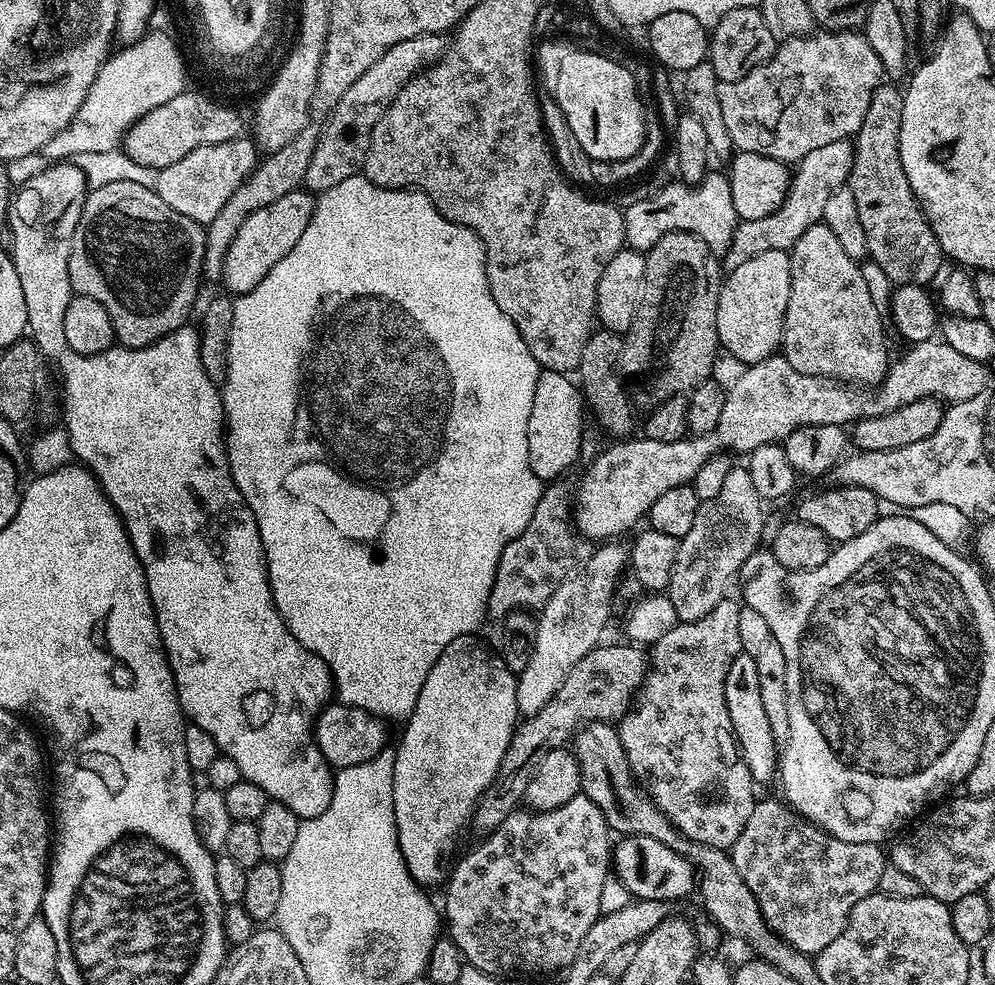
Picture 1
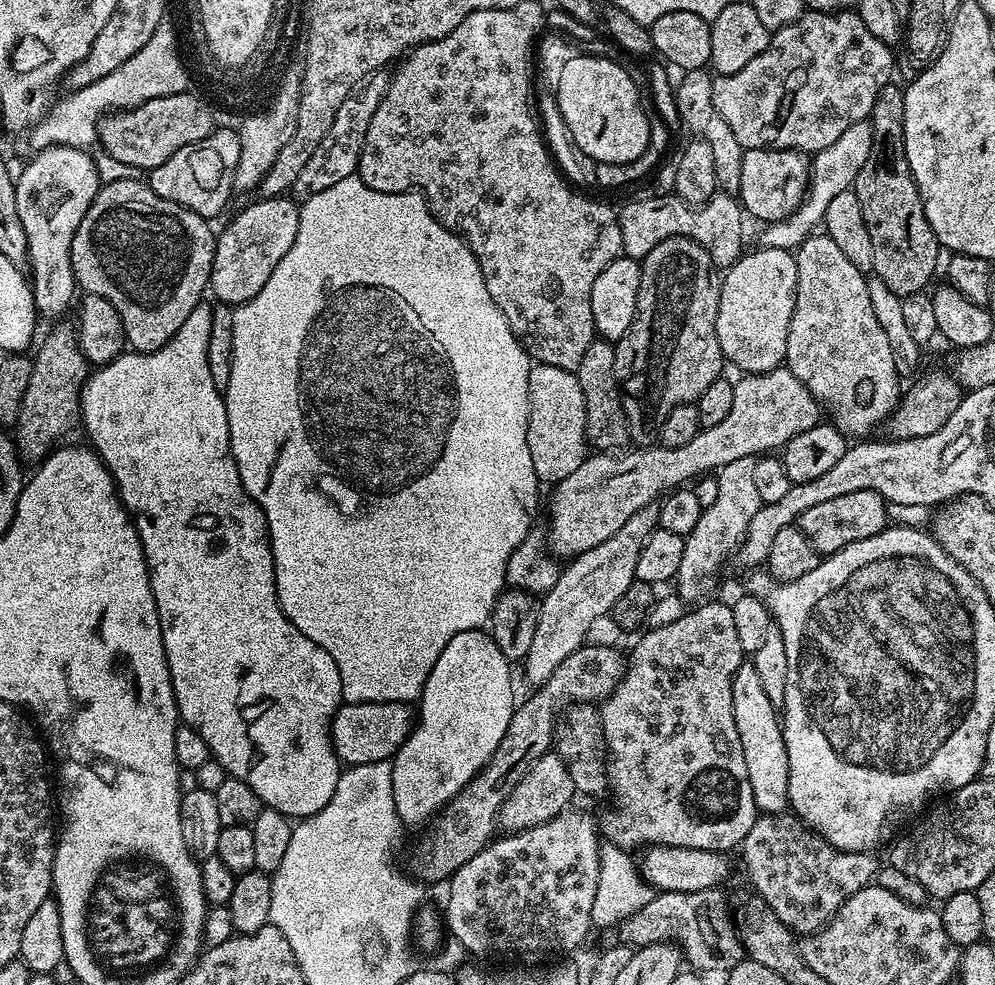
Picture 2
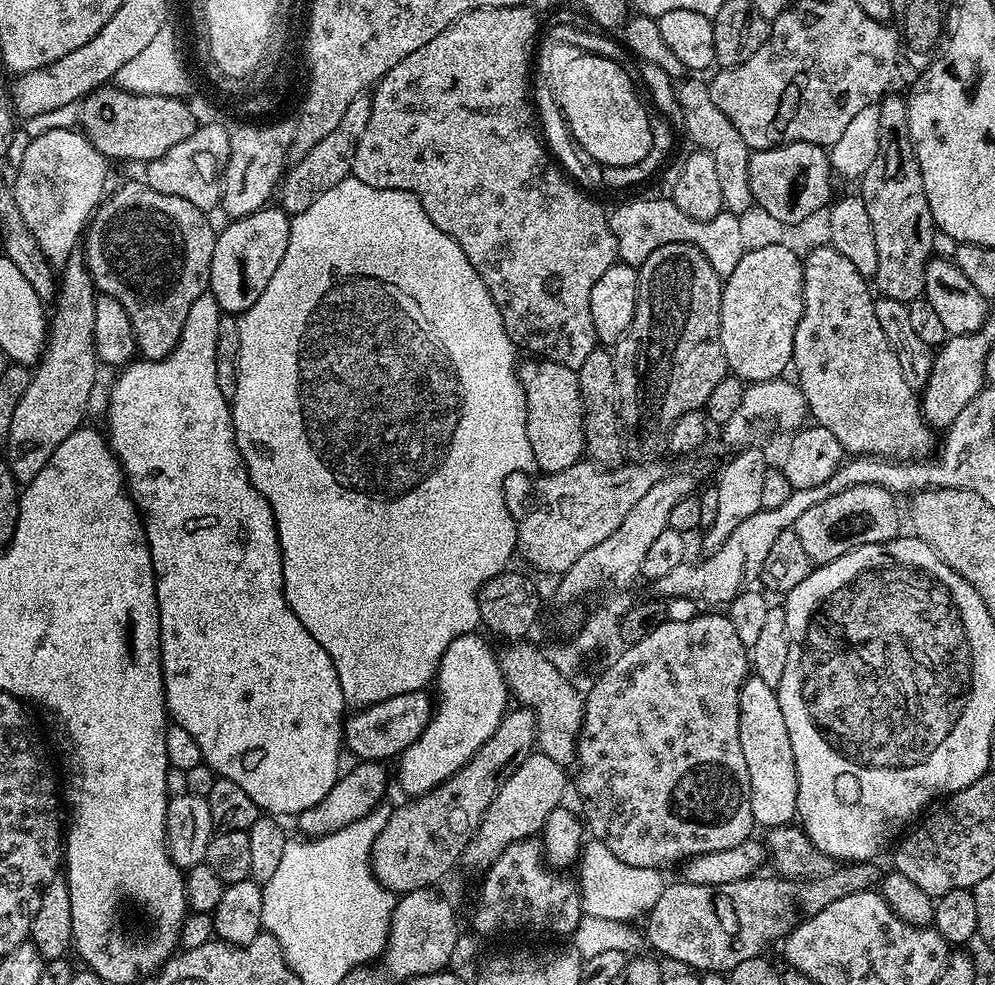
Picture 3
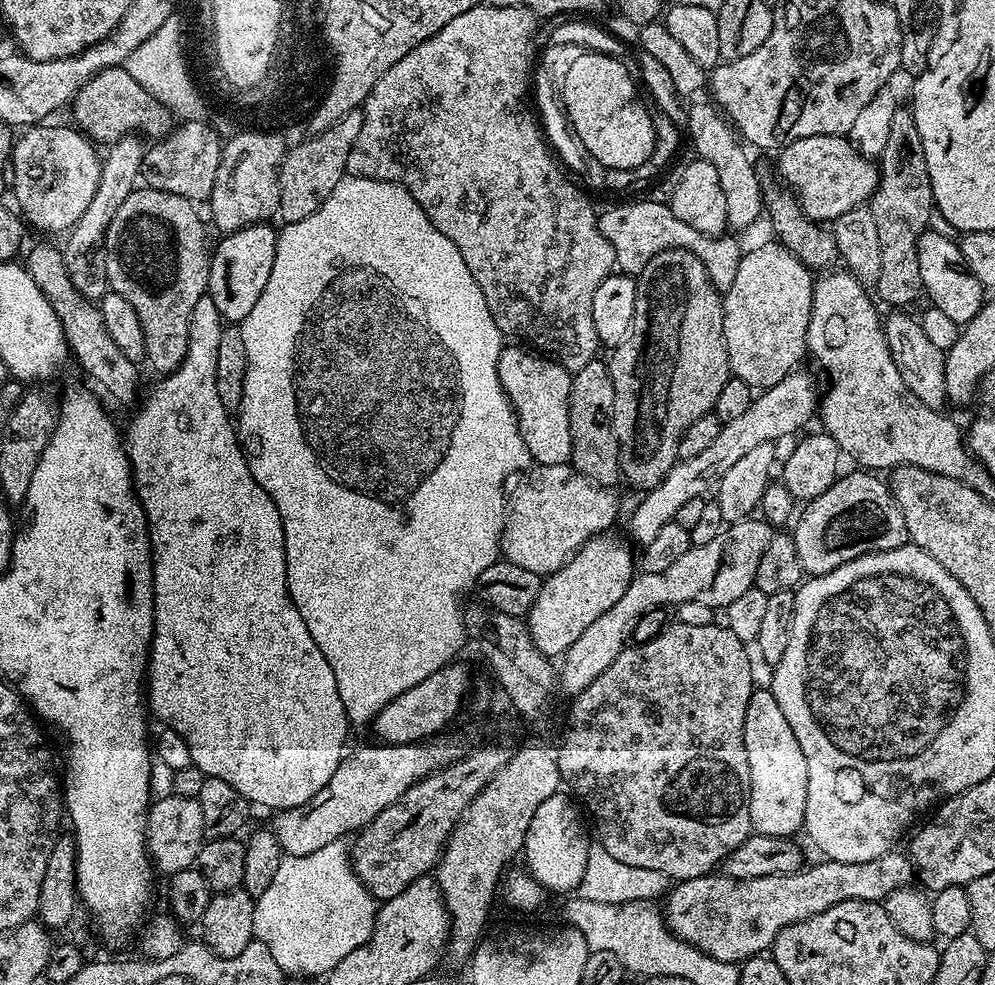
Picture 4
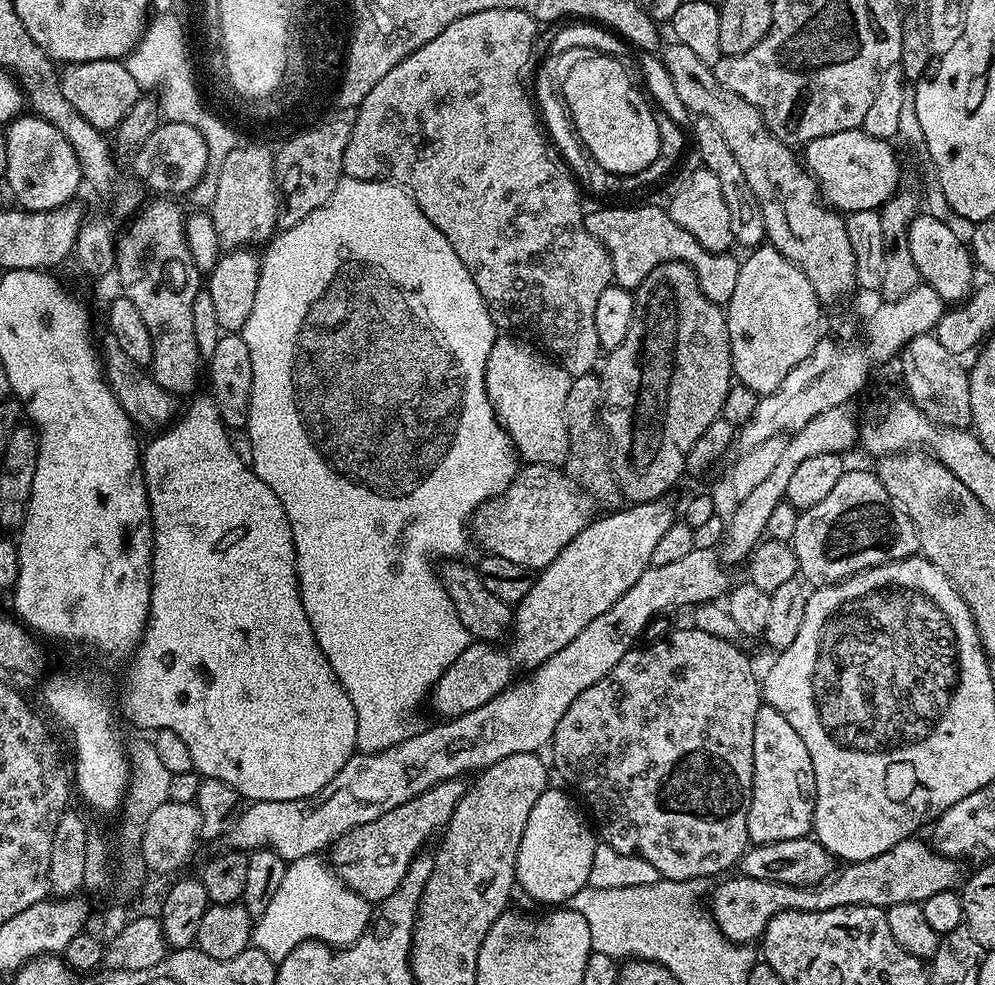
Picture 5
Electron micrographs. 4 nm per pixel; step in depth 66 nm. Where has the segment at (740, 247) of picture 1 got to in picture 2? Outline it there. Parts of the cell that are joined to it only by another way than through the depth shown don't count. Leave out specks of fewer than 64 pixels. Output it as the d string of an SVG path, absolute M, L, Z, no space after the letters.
M868 120L858 122L845 130L842 138L834 142L834 146L826 146L815 153L810 160L808 173L808 191L804 194L804 203L800 204L785 220L773 220L765 223L760 232L759 243L765 248L787 248L795 250L807 237L813 235L823 225L826 206L842 190L852 188L858 178L858 170L866 164L866 158L870 156L872 149L872 126Z

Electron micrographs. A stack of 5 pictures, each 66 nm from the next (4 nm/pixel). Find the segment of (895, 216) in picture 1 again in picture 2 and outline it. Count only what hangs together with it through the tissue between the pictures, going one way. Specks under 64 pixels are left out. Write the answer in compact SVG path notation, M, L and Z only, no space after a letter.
M889 82L882 86L872 107L872 149L866 158L854 191L858 194L858 206L862 206L862 218L866 218L866 230L870 230L870 243L874 246L872 272L898 297L924 292L936 272L942 249L922 206L918 186L910 174L904 149L904 88Z

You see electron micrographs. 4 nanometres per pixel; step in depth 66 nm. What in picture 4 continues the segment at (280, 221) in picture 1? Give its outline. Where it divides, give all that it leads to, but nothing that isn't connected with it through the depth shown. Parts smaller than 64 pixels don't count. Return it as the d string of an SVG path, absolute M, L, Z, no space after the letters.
M267 223L244 227L237 232L227 233L220 245L213 247L208 261L208 291L214 306L218 306L221 320L232 326L244 323L246 314L254 310L266 282L270 279L270 270L274 270L277 229Z

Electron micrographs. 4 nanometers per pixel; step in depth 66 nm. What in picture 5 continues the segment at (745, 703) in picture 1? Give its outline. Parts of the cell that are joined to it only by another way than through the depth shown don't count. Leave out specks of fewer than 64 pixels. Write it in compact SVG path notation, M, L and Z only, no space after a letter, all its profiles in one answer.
M761 703L758 718L754 718L754 774L752 775L752 797L748 811L748 838L752 844L786 842L790 838L802 838L812 832L816 809L816 783L814 762L806 751L806 742L798 738L794 726L778 714L770 705Z

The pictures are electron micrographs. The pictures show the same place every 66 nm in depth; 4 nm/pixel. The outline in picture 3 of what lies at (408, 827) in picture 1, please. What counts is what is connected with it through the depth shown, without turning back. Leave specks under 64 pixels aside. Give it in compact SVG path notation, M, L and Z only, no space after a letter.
M468 632L450 642L436 667L435 688L432 719L426 730L398 757L400 788L408 798L425 796L462 770L494 730L498 730L504 713L510 708L510 693L500 669L499 655L476 632Z

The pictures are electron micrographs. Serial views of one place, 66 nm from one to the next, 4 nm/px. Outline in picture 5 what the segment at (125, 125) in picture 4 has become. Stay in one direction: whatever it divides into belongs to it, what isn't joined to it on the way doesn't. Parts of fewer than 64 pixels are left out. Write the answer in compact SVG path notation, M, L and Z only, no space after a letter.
M91 60L81 64L64 64L60 72L60 92L66 94L66 102L74 106L99 132L111 133L130 113L131 107L142 96L142 86L134 82L127 63L120 60Z

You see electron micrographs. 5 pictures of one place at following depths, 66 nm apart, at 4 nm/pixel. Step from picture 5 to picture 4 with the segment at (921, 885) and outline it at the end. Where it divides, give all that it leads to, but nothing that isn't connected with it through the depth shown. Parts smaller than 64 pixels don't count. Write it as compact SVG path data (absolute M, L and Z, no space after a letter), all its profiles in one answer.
M900 850L882 854L882 858L870 858L870 862L834 862L825 859L820 863L824 864L816 864L813 868L805 866L799 872L766 878L735 880L723 874L709 874L693 880L679 881L666 896L666 923L679 940L701 948L706 954L722 962L739 965L751 956L767 953L778 934L786 930L786 926L794 926L806 918L814 918L814 914L822 914L822 910L830 910L830 906L838 906L847 900L883 902L895 888L907 888L914 880L914 865Z

